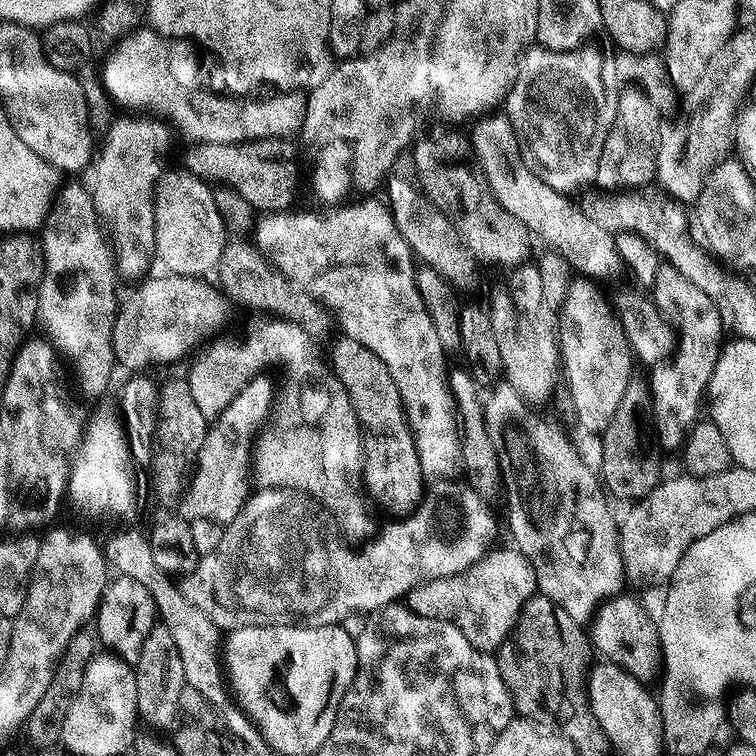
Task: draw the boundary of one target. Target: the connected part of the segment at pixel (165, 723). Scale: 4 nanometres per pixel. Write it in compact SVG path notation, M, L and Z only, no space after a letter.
M163 622L157 623L156 627L150 630L150 634L146 634L142 642L142 650L134 662L134 671L136 673L136 697L138 698L137 717L143 723L145 720L152 727L149 729L171 733L180 718L178 698L180 691L186 685L182 658L178 658L178 645L175 644L174 637L170 635L170 630L166 630Z

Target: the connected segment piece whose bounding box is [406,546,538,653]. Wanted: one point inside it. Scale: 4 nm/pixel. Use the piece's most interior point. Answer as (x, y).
(484, 600)

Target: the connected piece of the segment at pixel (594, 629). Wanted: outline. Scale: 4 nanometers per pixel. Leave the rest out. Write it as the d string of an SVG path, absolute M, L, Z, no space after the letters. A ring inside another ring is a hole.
M621 594L605 600L590 621L590 644L610 664L619 664L634 678L652 682L661 675L662 653L657 621L632 596ZM656 676L656 677L655 677Z

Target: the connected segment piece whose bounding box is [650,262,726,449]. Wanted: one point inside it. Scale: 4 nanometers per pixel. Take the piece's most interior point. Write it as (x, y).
(676, 391)

